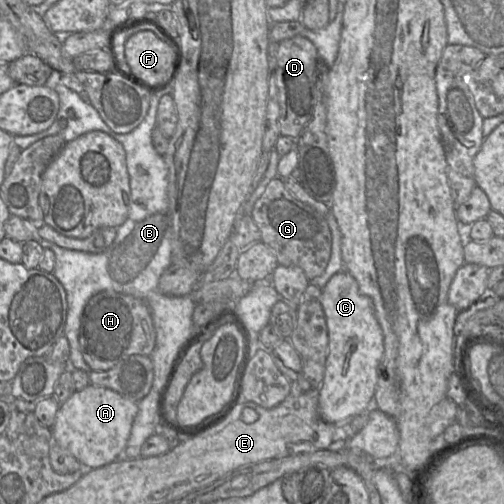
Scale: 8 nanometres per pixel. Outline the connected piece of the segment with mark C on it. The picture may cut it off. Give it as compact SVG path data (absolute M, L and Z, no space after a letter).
M345 269L334 274L321 290L328 352L323 381L317 390L318 413L328 423L357 416L374 405L378 366L384 354L384 336L372 300L359 291L356 279Z

